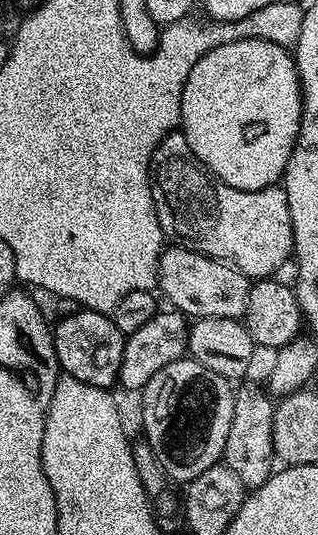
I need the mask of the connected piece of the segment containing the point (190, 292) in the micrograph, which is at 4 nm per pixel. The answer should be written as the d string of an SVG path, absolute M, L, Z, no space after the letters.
M170 247L163 251L158 263L158 288L163 297L166 295L174 303L171 305L177 311L187 318L207 316L242 320L245 317L251 281L239 268L188 248Z

